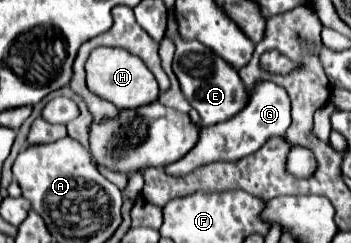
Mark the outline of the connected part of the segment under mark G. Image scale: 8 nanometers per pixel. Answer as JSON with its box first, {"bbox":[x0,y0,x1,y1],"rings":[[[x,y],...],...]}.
{"bbox":[166,80,290,176],"rings":[[[260,80],[254,84],[252,98],[240,114],[236,114],[234,118],[230,118],[226,122],[202,128],[200,140],[194,146],[194,150],[188,152],[182,160],[166,166],[166,172],[174,174],[174,176],[184,176],[184,174],[192,172],[192,168],[198,168],[198,166],[208,164],[208,162],[240,160],[240,158],[256,152],[260,146],[264,146],[264,142],[268,138],[282,136],[288,126],[290,126],[290,98],[288,98],[288,94],[278,84],[268,82],[268,80]]]}

